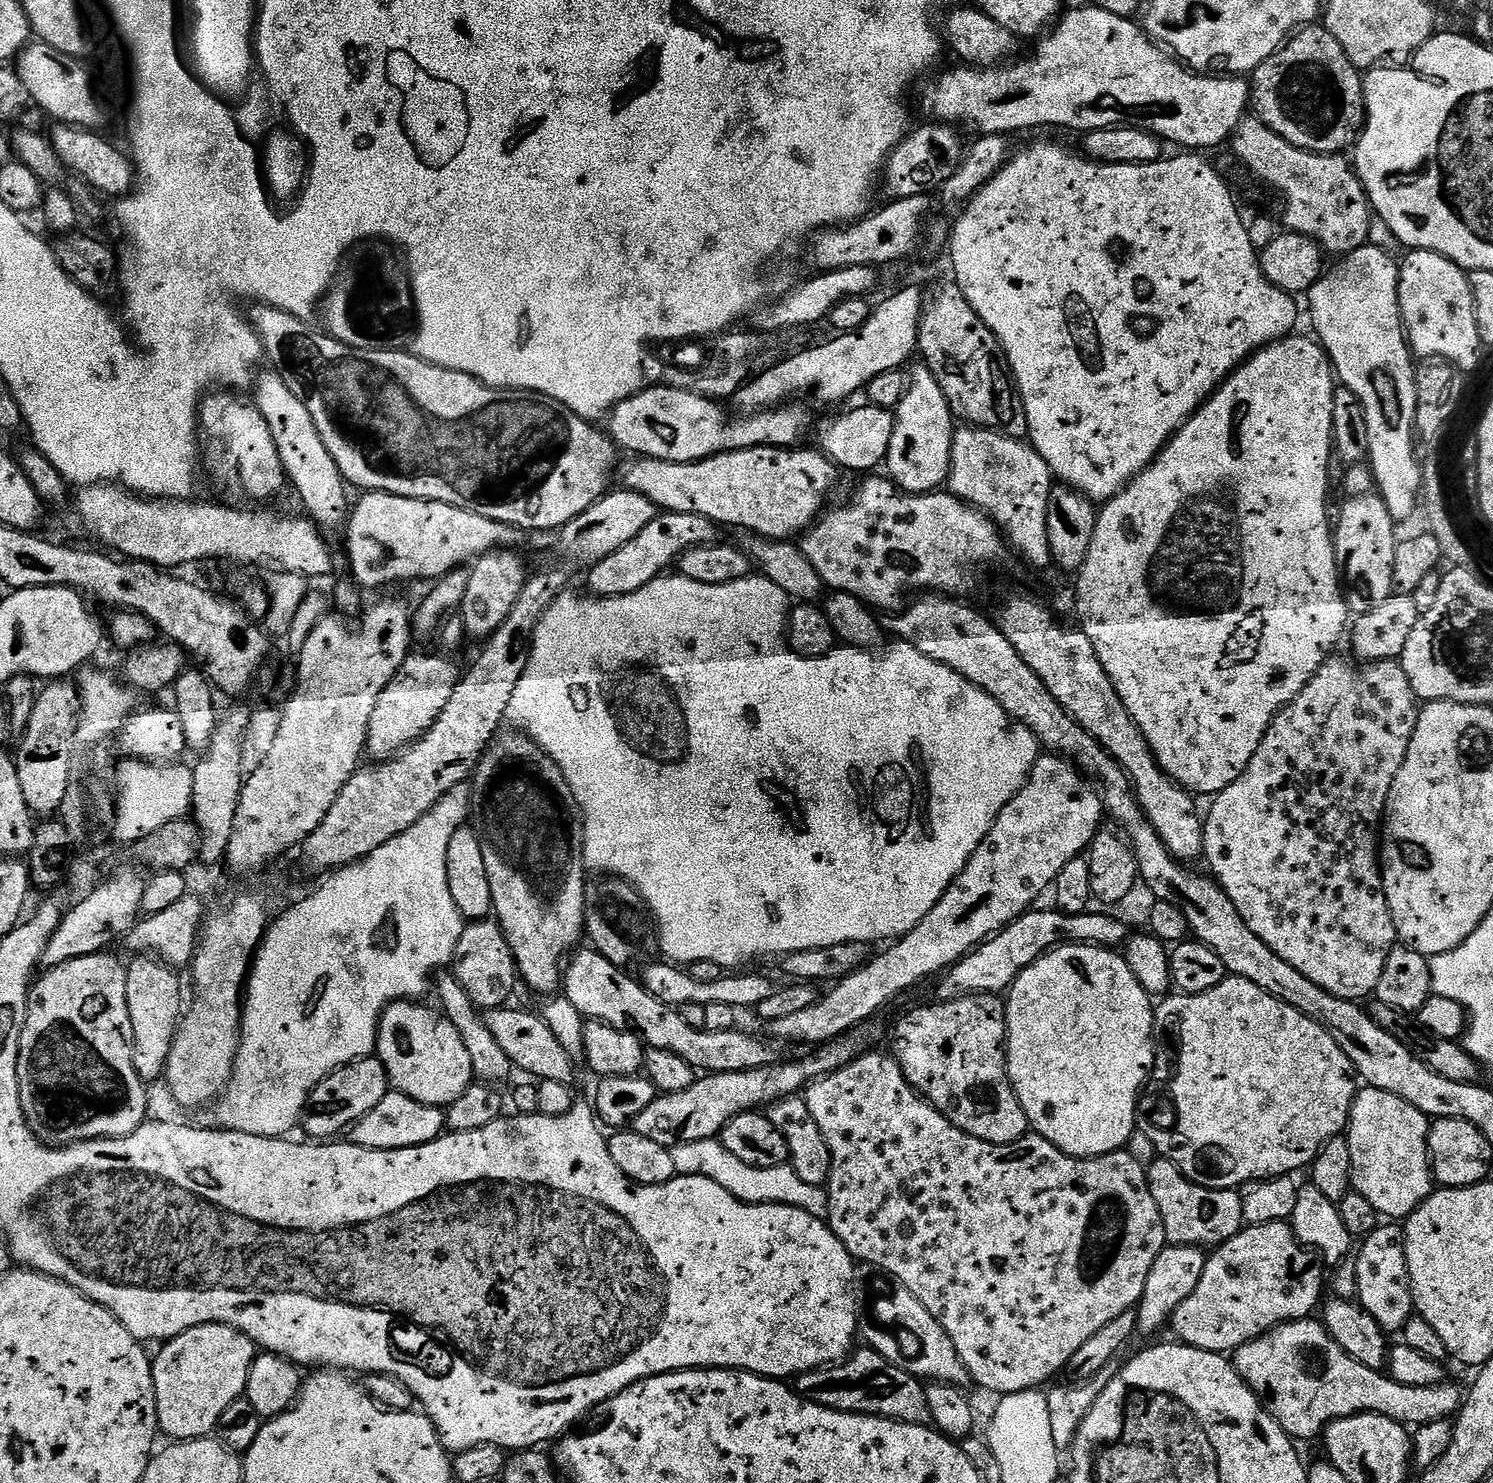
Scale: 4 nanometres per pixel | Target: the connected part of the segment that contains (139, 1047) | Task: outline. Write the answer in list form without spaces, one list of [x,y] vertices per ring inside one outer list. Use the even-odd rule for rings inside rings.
[[[147,954],[137,955],[127,961],[128,981],[126,982],[126,1006],[130,1010],[130,1026],[134,1030],[134,1042],[132,1053],[134,1054],[134,1070],[145,1082],[160,1080],[164,1074],[164,1067],[168,1065],[170,1058],[170,1046],[176,1037],[176,1029],[180,1026],[182,1019],[182,1004],[180,1008],[180,980],[177,969],[170,968],[157,960],[155,956]]]

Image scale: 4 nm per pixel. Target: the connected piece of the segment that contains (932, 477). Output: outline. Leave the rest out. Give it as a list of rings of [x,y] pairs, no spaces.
[[[927,366],[910,372],[908,388],[894,409],[896,425],[890,438],[887,475],[903,492],[934,492],[945,487],[952,461],[954,417],[952,408]]]

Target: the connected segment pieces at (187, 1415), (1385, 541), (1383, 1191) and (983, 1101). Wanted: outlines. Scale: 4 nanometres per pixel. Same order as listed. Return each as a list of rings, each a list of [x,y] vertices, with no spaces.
[[[199,1324],[161,1348],[152,1360],[159,1431],[176,1442],[211,1437],[222,1410],[247,1393],[250,1366],[258,1355],[255,1342],[228,1324]]]
[[[1379,494],[1350,496],[1343,501],[1340,517],[1334,520],[1332,545],[1344,590],[1344,601],[1353,617],[1370,613],[1394,595],[1394,550],[1398,539],[1397,521],[1392,519]]]
[[[1367,1086],[1356,1093],[1356,1101],[1352,1104],[1350,1118],[1346,1129],[1346,1139],[1350,1146],[1350,1162],[1352,1163],[1352,1186],[1355,1192],[1362,1194],[1370,1206],[1379,1212],[1381,1217],[1393,1221],[1403,1221],[1427,1196],[1434,1191],[1432,1166],[1428,1162],[1428,1125],[1429,1117],[1424,1116],[1410,1102],[1402,1102],[1398,1094],[1386,1094],[1386,1090],[1378,1090]]]
[[[989,994],[986,996],[963,996],[962,998],[958,998],[957,1000],[942,1000],[939,1002],[931,1002],[932,1004],[924,1004],[921,1008],[916,1008],[913,1012],[908,1013],[902,1020],[898,1021],[896,1024],[896,1029],[893,1032],[890,1032],[890,1040],[892,1036],[892,1048],[890,1048],[891,1055],[896,1057],[898,1063],[900,1063],[900,1068],[904,1071],[904,1076],[910,1082],[910,1086],[916,1089],[917,1092],[920,1093],[921,1096],[924,1097],[925,1100],[931,1102],[938,1111],[940,1111],[952,1125],[954,1125],[958,1130],[962,1130],[966,1134],[970,1134],[974,1138],[978,1138],[982,1142],[990,1142],[991,1144],[1012,1144],[1016,1140],[1021,1140],[1023,1136],[1029,1135],[1030,1125],[1028,1123],[1028,1119],[1026,1118],[1026,1114],[1022,1110],[1022,1106],[1018,1102],[1018,1098],[1016,1097],[1015,1090],[1012,1089],[1012,1083],[1010,1082],[1010,1078],[1008,1077],[1008,1054],[1006,1051],[1006,1041],[1008,1039],[1008,1023],[1006,1022],[1006,1014],[1004,1013],[1005,1001],[1001,999],[999,995]]]

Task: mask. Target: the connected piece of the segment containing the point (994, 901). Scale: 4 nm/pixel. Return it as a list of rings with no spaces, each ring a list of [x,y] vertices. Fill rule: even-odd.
[[[1055,754],[1040,755],[1034,762],[1032,773],[1022,786],[1022,790],[1018,790],[1016,797],[998,814],[990,834],[986,834],[978,850],[974,850],[970,862],[966,862],[958,878],[954,878],[954,882],[942,894],[934,910],[930,910],[930,914],[926,914],[926,918],[922,918],[922,922],[918,922],[914,930],[889,943],[885,947],[888,949],[881,956],[873,955],[863,968],[842,977],[833,987],[836,989],[826,993],[825,996],[823,993],[814,1006],[806,1010],[798,1010],[798,1014],[790,1014],[790,1018],[771,1021],[770,1028],[773,1032],[771,1035],[777,1041],[801,1040],[804,1044],[812,1044],[811,1046],[827,1044],[830,1040],[845,1036],[853,1028],[869,1023],[891,1000],[898,999],[903,992],[910,991],[915,984],[947,972],[972,949],[980,947],[985,940],[989,940],[991,936],[1013,924],[1023,912],[1029,911],[1035,905],[1032,903],[1047,888],[1049,891],[1055,885],[1062,866],[1066,866],[1066,862],[1070,862],[1075,856],[1084,856],[1087,853],[1092,846],[1093,838],[1102,828],[1100,819],[1105,819],[1105,816],[1106,809],[1101,793],[1085,779],[1071,760],[1065,760],[1063,756]]]

